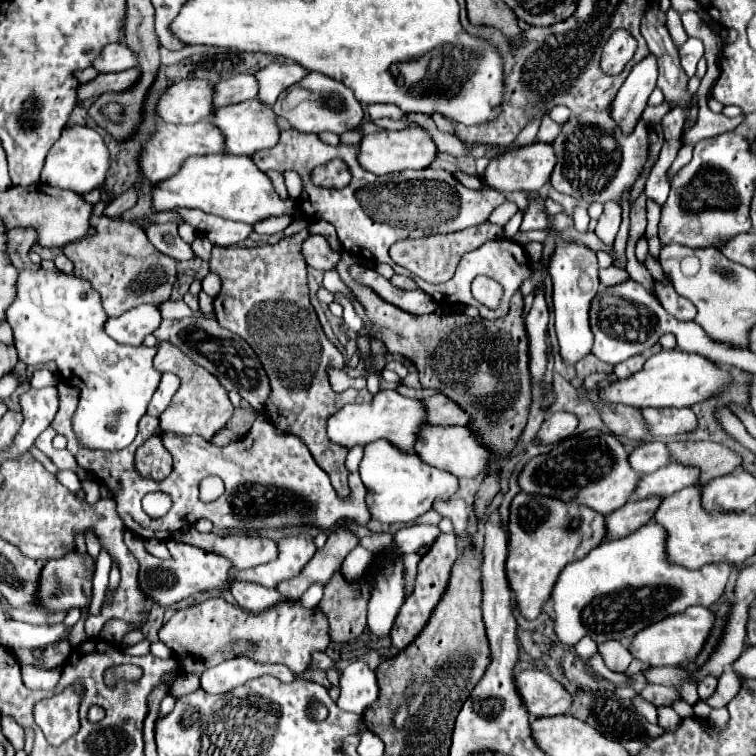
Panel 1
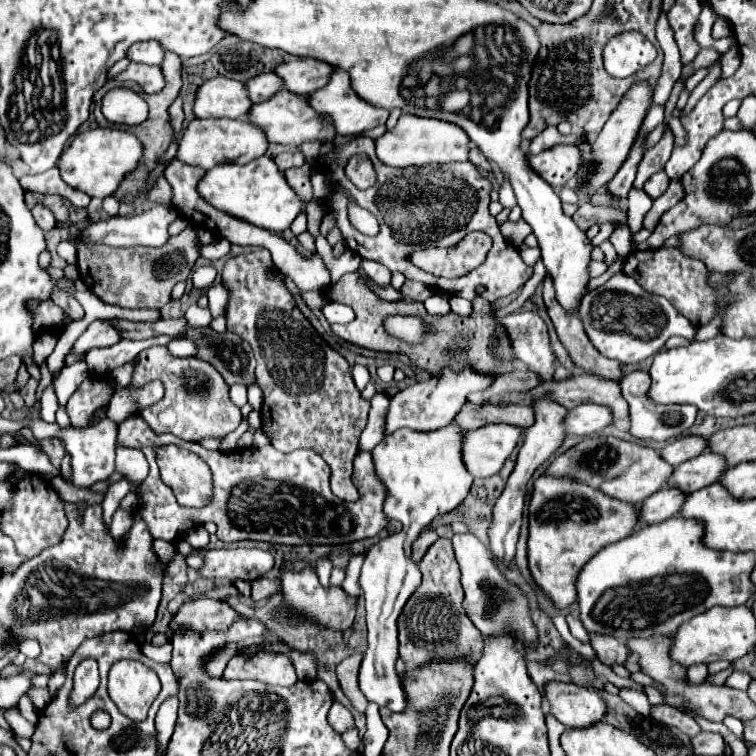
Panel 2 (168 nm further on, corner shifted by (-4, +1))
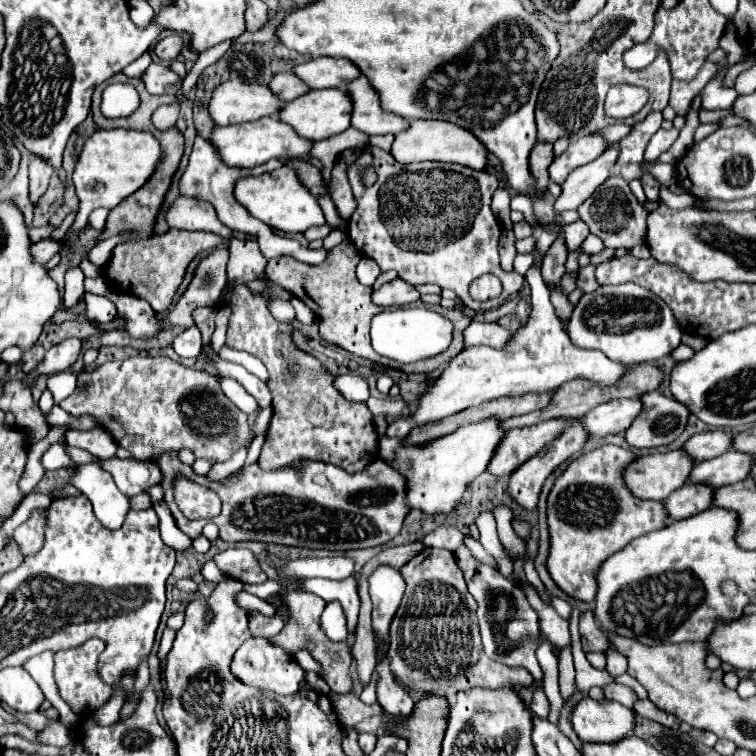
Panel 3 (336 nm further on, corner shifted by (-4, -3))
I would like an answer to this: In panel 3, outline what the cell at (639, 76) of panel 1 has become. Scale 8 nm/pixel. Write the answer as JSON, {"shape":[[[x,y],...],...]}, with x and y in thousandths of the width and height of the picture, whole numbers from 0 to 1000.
{"shape":[[[810,190],[791,212],[754,228],[751,238],[746,238],[743,243],[743,257],[733,267],[733,280],[743,283],[746,278],[762,278],[772,265],[778,265],[783,254],[804,235],[815,206],[817,193]]]}

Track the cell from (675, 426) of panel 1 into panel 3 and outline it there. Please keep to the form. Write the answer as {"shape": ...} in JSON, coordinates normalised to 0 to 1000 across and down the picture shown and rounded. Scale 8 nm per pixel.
{"shape":[[[873,519],[847,524],[852,540],[828,569],[828,585],[839,593],[873,593],[892,585],[907,563],[910,540]]]}

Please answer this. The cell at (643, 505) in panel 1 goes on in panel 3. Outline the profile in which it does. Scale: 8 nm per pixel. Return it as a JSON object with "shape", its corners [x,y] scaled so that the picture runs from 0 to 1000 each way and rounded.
{"shape":[[[905,640],[894,651],[889,651],[889,656],[884,656],[884,661],[878,664],[884,685],[902,688],[923,680],[942,669],[942,656],[944,646],[939,646],[937,640]]]}

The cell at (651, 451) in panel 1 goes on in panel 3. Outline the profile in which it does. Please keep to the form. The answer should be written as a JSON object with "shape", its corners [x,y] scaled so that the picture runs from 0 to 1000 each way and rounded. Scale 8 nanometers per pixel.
{"shape":[[[958,569],[926,571],[926,574],[918,574],[905,587],[905,595],[921,611],[929,611],[929,608],[939,608],[939,606],[947,606],[947,603],[963,598],[968,593],[968,587],[971,587],[968,582],[971,582],[971,577],[966,571],[958,571]]]}

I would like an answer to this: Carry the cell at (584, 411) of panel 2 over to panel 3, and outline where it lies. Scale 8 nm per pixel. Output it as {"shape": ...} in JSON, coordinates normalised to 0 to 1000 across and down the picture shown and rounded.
{"shape":[[[844,526],[807,529],[780,542],[775,550],[770,550],[767,558],[783,577],[802,577],[828,569],[839,558],[839,550],[844,550],[847,542],[849,542],[849,529]]]}

